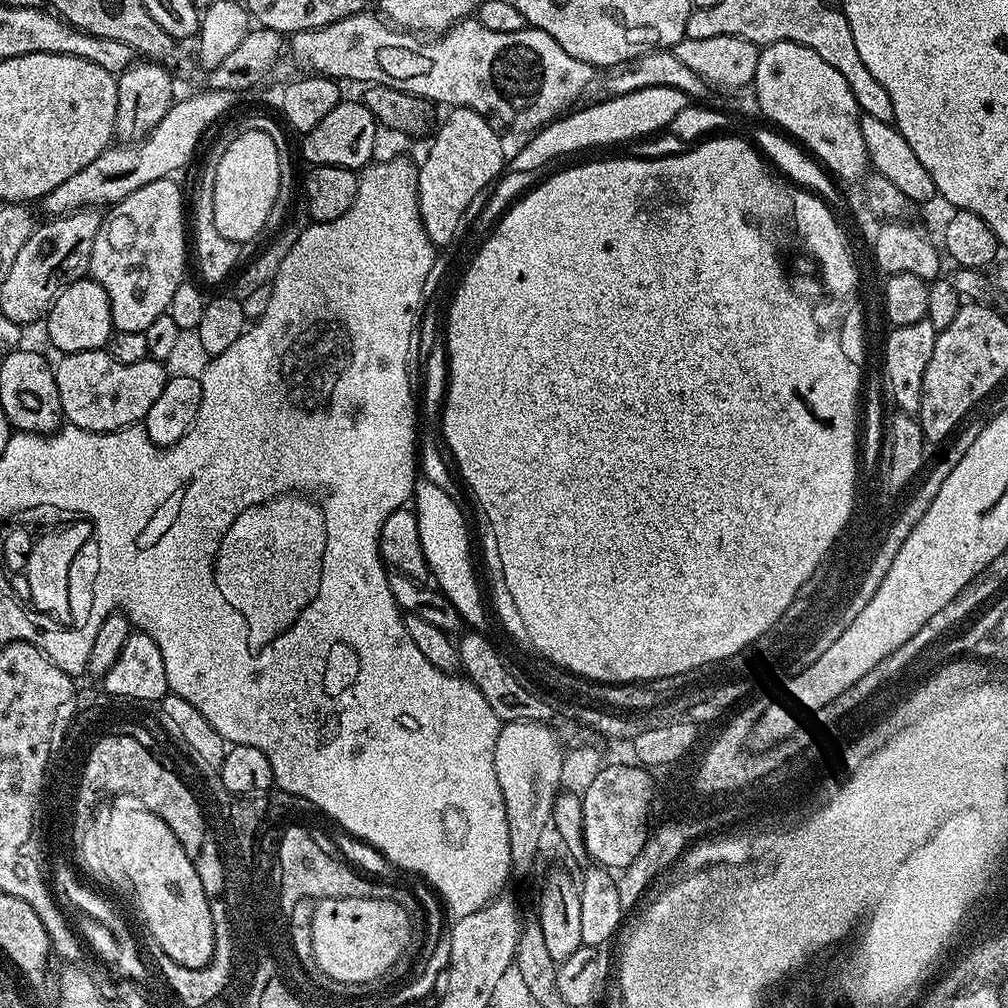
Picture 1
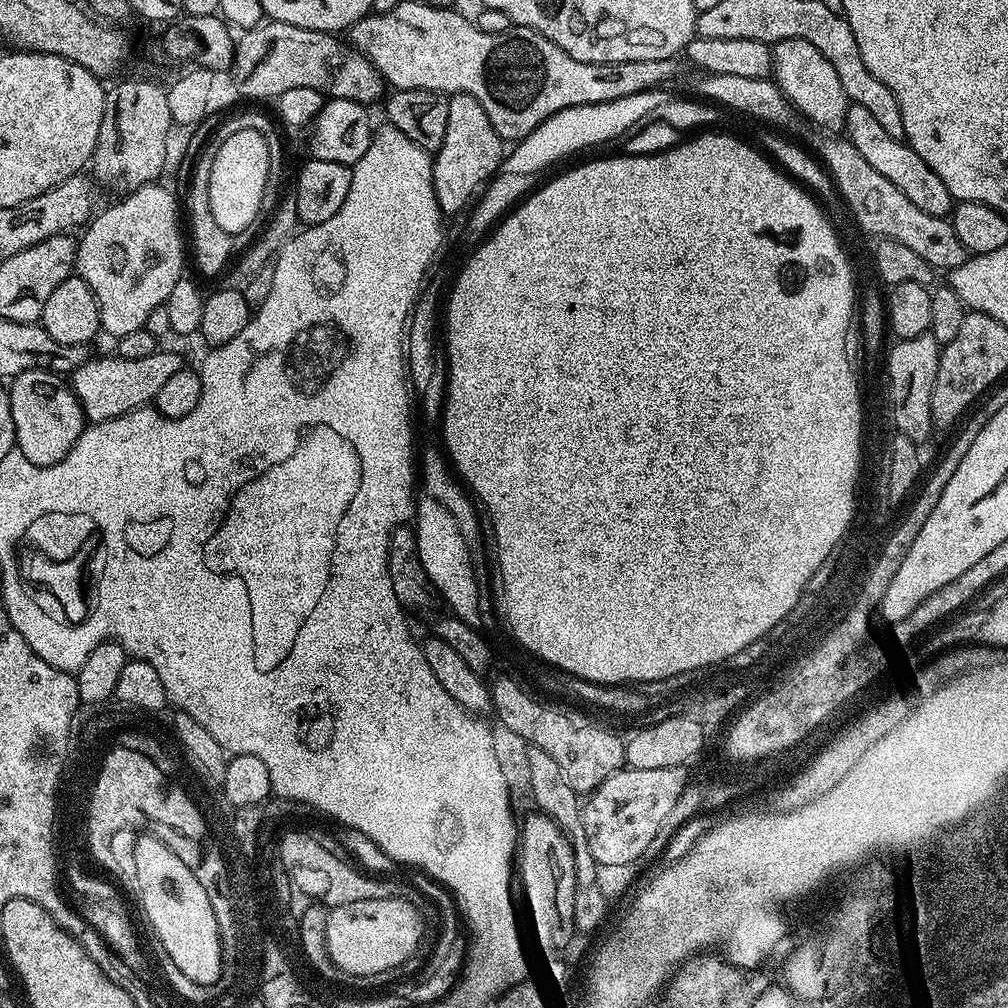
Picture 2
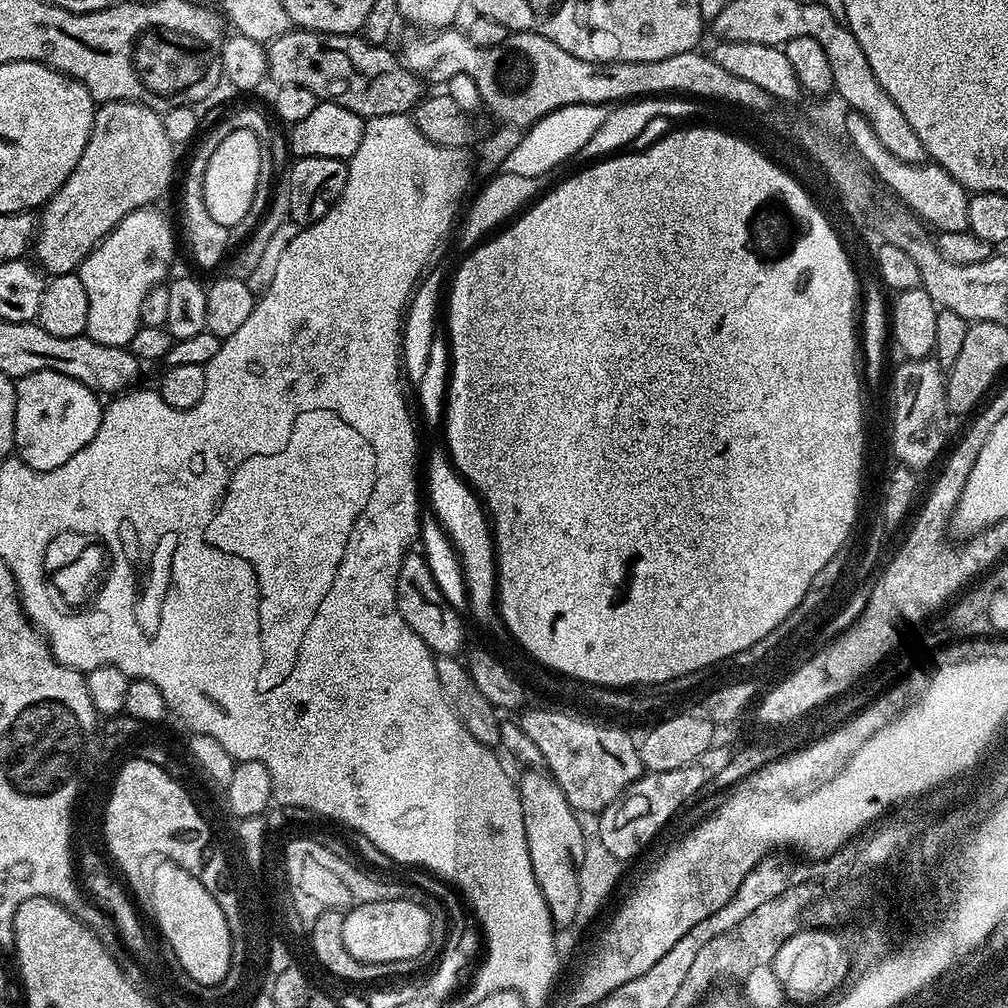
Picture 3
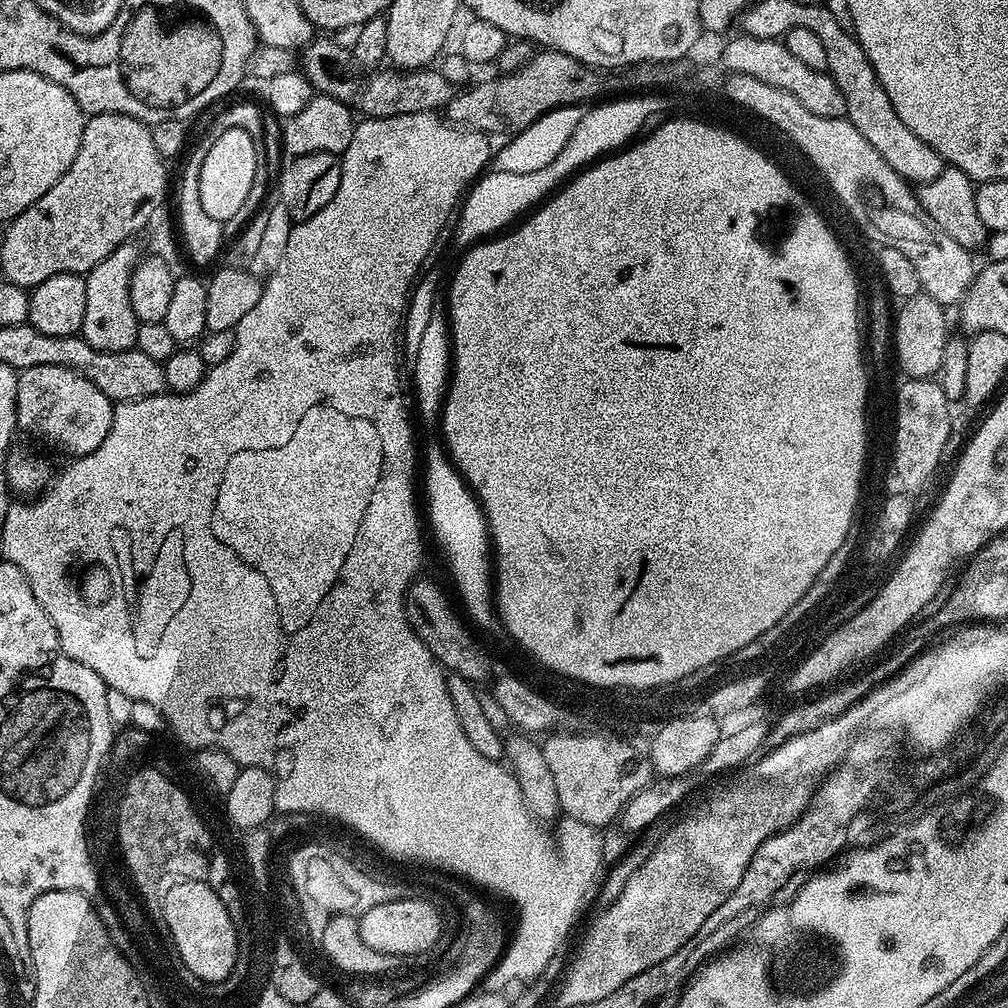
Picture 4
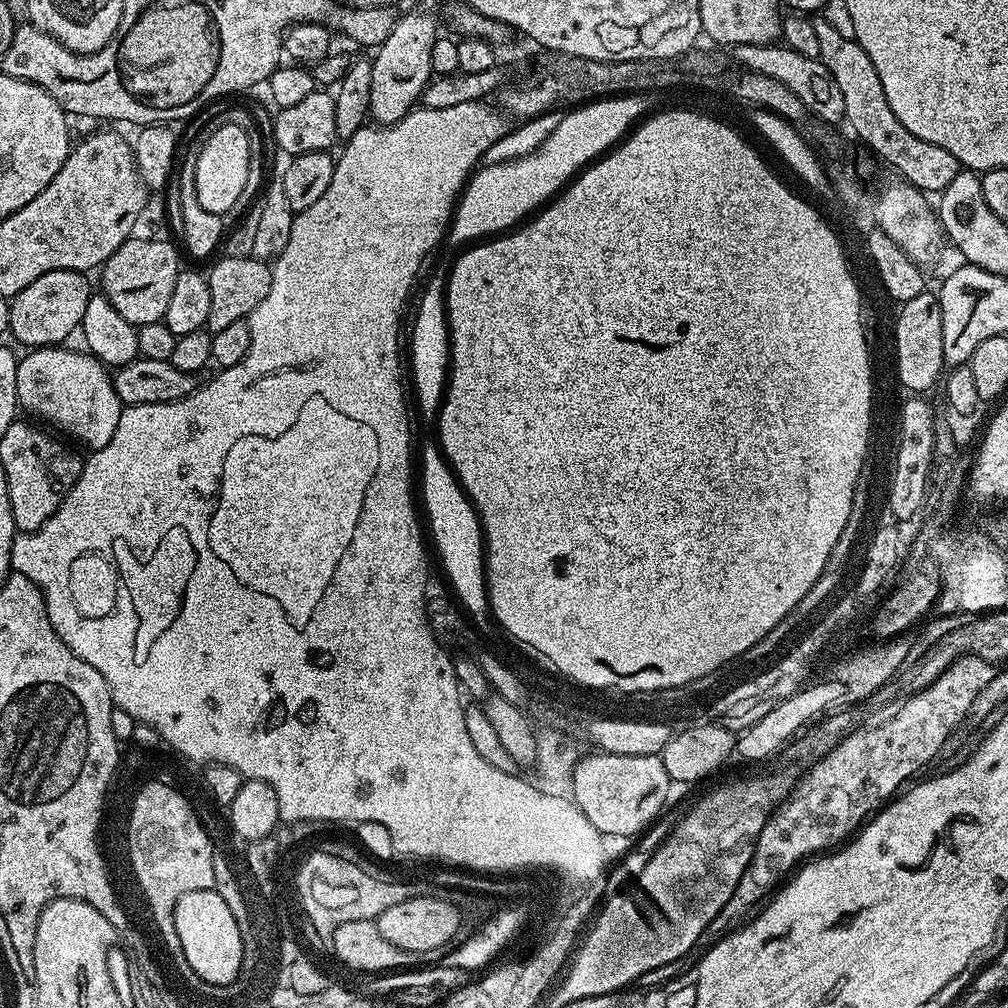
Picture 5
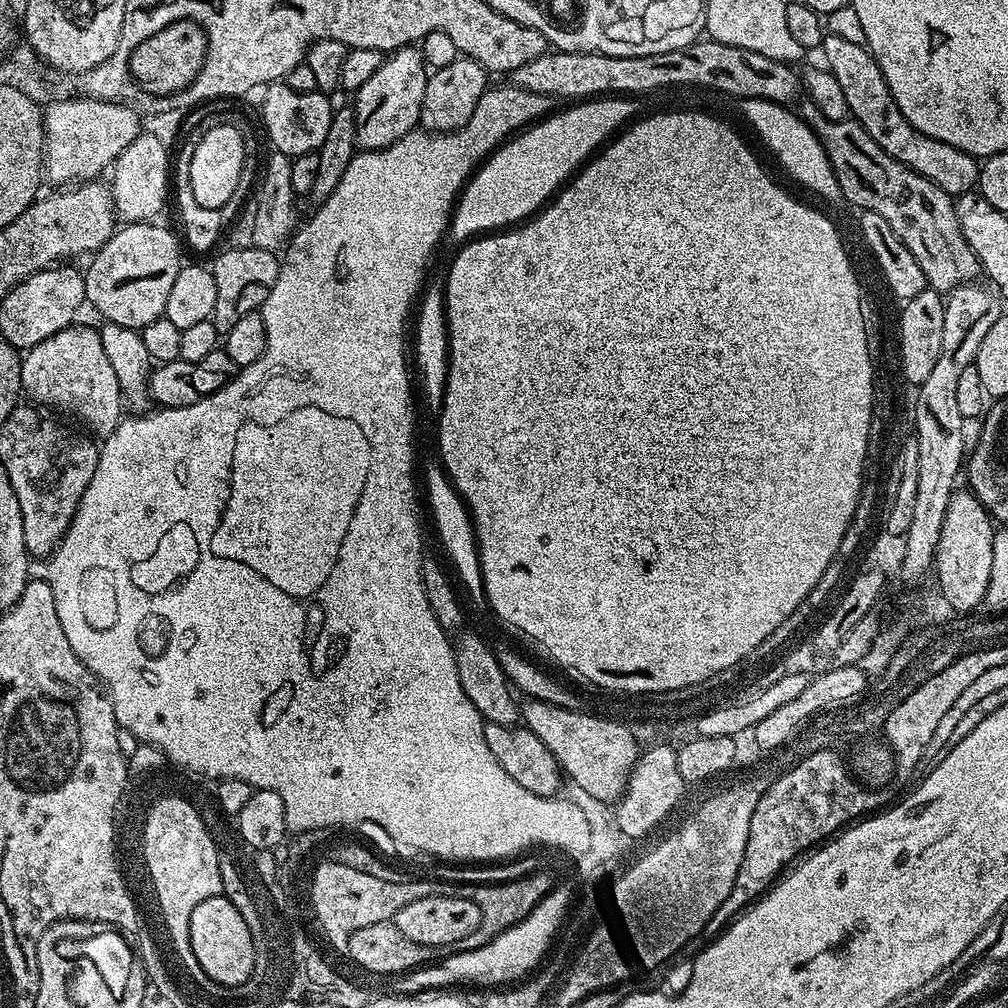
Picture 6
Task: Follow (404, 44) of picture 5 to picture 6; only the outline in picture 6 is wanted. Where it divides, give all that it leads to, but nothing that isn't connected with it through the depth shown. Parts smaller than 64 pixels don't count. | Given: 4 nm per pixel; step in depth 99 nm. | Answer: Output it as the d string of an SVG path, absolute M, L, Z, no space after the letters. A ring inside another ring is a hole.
M416 46L398 48L382 60L374 74L354 92L356 143L361 149L376 152L379 148L389 148L419 125L422 94L426 94L429 75L429 69Z

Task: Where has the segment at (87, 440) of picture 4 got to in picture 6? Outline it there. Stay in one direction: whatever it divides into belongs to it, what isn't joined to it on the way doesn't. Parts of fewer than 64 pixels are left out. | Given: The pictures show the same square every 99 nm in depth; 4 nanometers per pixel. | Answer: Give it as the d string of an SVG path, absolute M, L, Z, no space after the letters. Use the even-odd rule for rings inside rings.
M69 326L58 330L58 334L46 338L46 342L38 342L38 346L23 353L20 361L20 387L27 399L29 396L30 399L37 400L32 401L37 405L45 404L48 408L57 408L58 411L81 420L88 424L93 437L103 438L110 435L122 419L120 383L106 359L106 350L102 350L99 331L95 327L76 327Z

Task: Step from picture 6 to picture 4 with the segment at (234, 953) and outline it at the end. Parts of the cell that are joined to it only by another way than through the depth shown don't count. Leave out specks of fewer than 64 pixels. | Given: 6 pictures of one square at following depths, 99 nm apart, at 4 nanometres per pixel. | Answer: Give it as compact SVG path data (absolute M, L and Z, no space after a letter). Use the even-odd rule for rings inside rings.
M191 880L176 891L166 895L165 916L162 923L176 944L182 962L208 984L215 984L231 970L232 942L235 926L226 906L218 898L210 884L202 880Z

